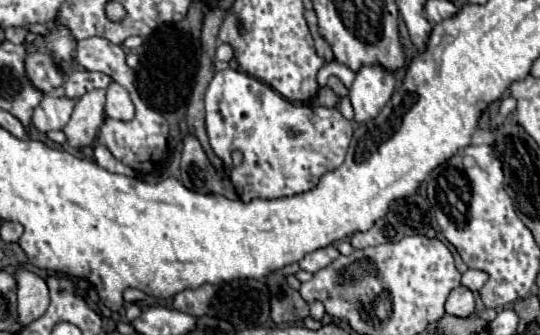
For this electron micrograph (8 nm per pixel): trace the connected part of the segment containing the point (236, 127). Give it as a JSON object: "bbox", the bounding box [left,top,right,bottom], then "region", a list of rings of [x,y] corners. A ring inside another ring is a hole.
{"bbox":[204,67,354,203],"region":[[[230,67],[218,71],[212,77],[204,103],[206,103],[206,131],[214,153],[228,167],[232,165],[232,153],[234,151],[242,153],[242,163],[232,169],[230,179],[238,197],[246,203],[252,199],[278,199],[310,191],[326,171],[332,171],[342,165],[354,133],[352,121],[344,119],[344,115],[338,109],[292,103],[284,99],[278,91],[274,91],[270,85],[258,81],[256,77],[244,71],[236,71]]]}

